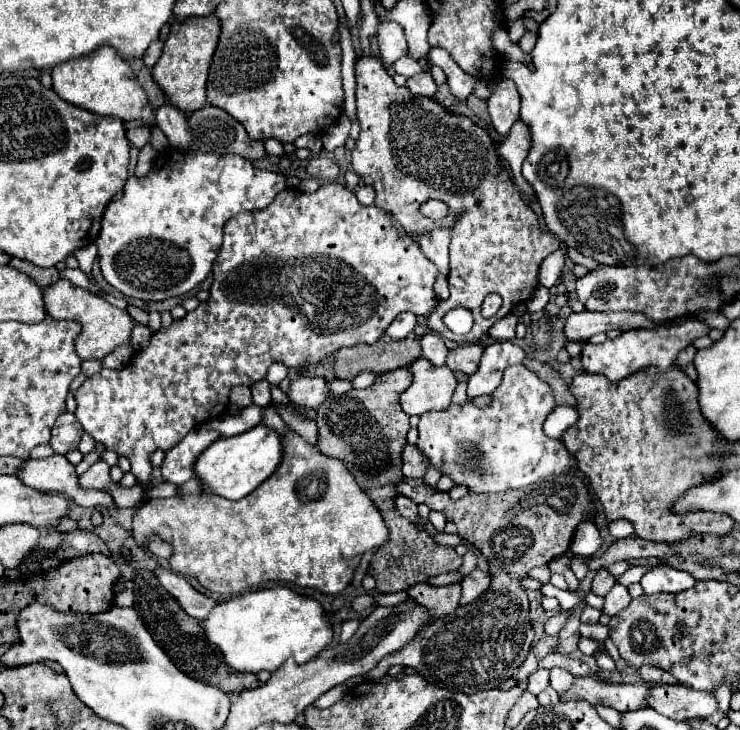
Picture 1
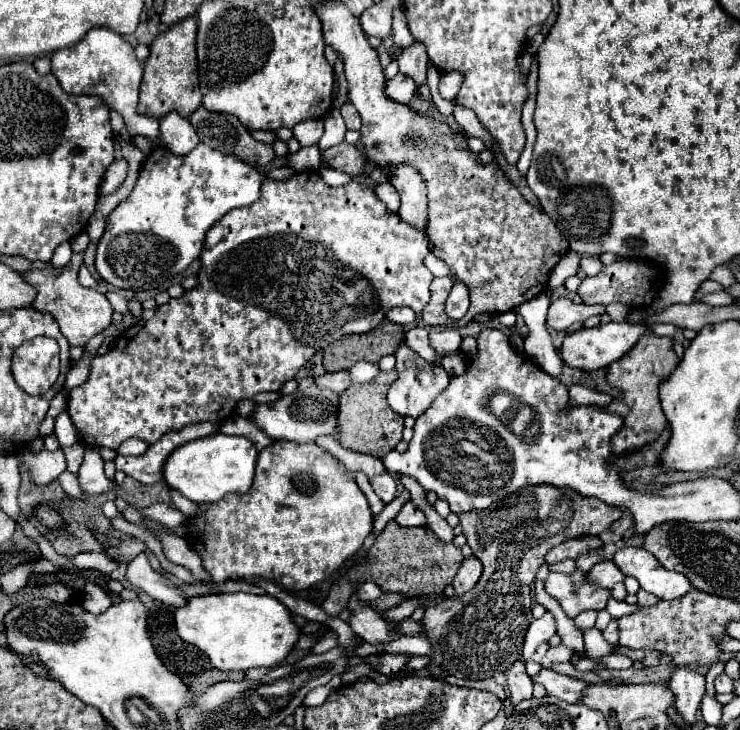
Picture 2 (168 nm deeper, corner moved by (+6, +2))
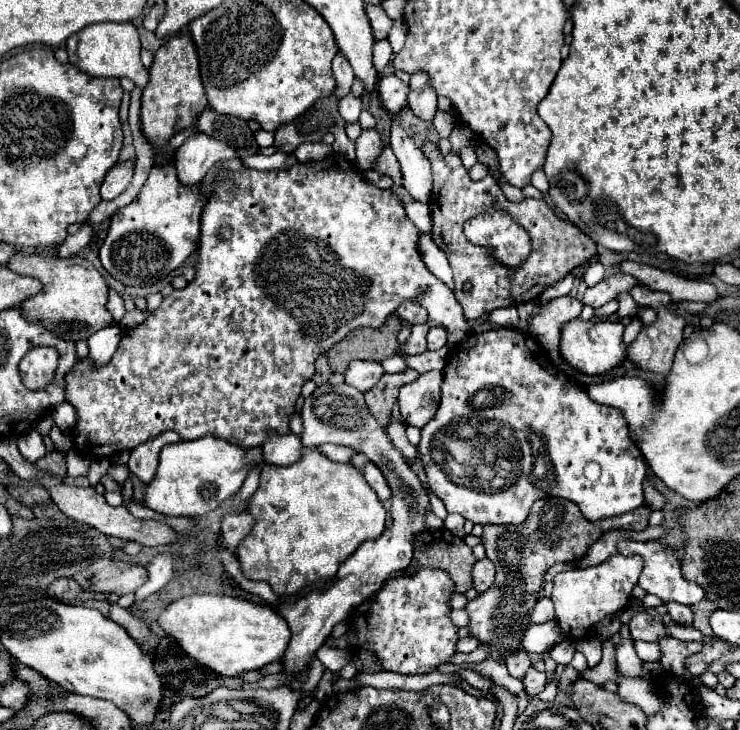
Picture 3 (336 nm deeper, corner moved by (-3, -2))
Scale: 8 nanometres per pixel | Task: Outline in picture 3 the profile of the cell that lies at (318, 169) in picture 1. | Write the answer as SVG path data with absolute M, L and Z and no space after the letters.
M383 145L381 155L373 163L373 169L381 175L389 175L397 185L401 185L401 169L399 169L399 163L389 145Z

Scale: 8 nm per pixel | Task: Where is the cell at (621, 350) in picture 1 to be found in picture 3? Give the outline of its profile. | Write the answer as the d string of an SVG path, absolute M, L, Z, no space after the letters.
M575 319L569 321L563 329L561 329L561 355L565 357L565 361L577 369L579 373L585 375L601 375L607 373L619 365L625 363L627 359L627 347L623 343L623 323L621 321L583 321L583 319Z

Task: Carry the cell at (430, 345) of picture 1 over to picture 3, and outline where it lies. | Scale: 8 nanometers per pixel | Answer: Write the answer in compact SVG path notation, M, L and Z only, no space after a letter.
M413 325L411 327L411 337L407 339L405 347L401 349L401 353L407 355L421 355L427 351L427 333L429 333L429 325Z

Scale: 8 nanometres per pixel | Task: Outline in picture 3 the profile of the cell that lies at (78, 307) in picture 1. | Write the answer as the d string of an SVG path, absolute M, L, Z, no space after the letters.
M21 251L9 261L7 267L11 267L15 273L35 277L43 283L43 293L23 303L23 311L29 319L41 321L43 327L55 333L57 337L69 341L83 341L99 329L113 325L113 317L107 311L107 283L87 259L55 259L51 255L35 255Z

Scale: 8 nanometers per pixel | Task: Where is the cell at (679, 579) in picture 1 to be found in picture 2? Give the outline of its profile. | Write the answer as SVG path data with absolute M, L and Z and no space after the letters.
M622 547L614 553L612 561L624 575L636 577L644 591L660 599L680 599L692 589L684 575L664 569L644 547Z

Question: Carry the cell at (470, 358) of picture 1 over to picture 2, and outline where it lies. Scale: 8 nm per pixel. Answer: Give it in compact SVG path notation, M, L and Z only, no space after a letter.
M432 329L430 331L430 345L436 355L446 355L450 351L460 351L462 337L456 329Z

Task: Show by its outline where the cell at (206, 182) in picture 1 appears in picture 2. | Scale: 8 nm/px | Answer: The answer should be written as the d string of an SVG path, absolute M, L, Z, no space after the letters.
M200 143L186 157L176 157L170 155L168 149L156 147L146 157L130 197L122 201L106 219L106 231L96 251L96 271L102 279L120 289L144 291L164 287L194 259L200 257L204 247L204 235L220 217L224 217L230 209L246 207L258 201L262 181L264 175L258 169L242 163L236 155L224 155L204 143Z

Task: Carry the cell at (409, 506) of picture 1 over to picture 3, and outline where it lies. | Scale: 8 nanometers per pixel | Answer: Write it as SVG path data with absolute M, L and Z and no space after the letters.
M367 463L367 465L363 467L363 475L365 475L367 483L373 487L373 491L377 493L377 497L379 497L381 501L391 499L391 489L389 489L389 483L387 483L385 475L381 473L381 469L379 469L377 465Z

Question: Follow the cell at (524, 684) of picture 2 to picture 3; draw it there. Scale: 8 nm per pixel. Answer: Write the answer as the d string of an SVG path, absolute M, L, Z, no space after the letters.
M525 651L517 653L517 655L511 655L507 661L505 661L507 669L509 669L509 675L515 677L515 679L523 679L525 677L525 671L531 667L531 661L529 661L529 655Z

